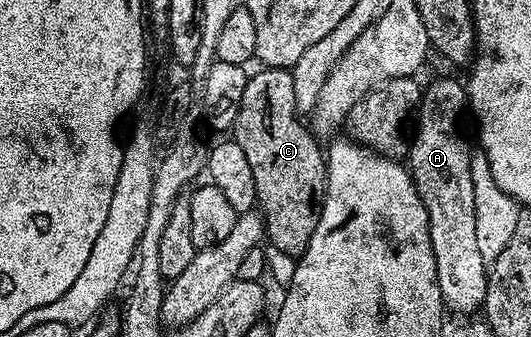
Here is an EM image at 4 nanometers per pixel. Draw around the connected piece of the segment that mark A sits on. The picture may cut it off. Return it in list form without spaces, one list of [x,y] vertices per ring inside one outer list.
[[[443,76],[428,88],[426,85],[421,92],[417,123],[405,157],[411,180],[429,214],[429,238],[433,242],[433,258],[437,262],[437,282],[441,286],[443,303],[455,314],[475,314],[482,309],[489,271],[489,265],[483,261],[477,247],[473,174],[469,174],[473,148],[459,133],[459,119],[463,112],[465,116],[468,108],[466,87],[453,77]]]

